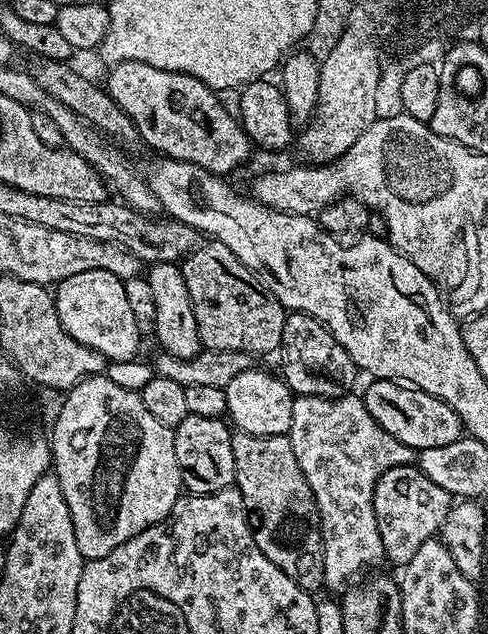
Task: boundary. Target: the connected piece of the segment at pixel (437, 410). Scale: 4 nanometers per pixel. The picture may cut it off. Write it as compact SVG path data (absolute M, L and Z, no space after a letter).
M372 379L369 384L362 391L362 398L370 417L374 417L390 437L402 441L402 445L410 445L420 452L434 449L437 445L450 445L450 441L458 441L465 434L458 413L454 413L446 401L394 379Z

